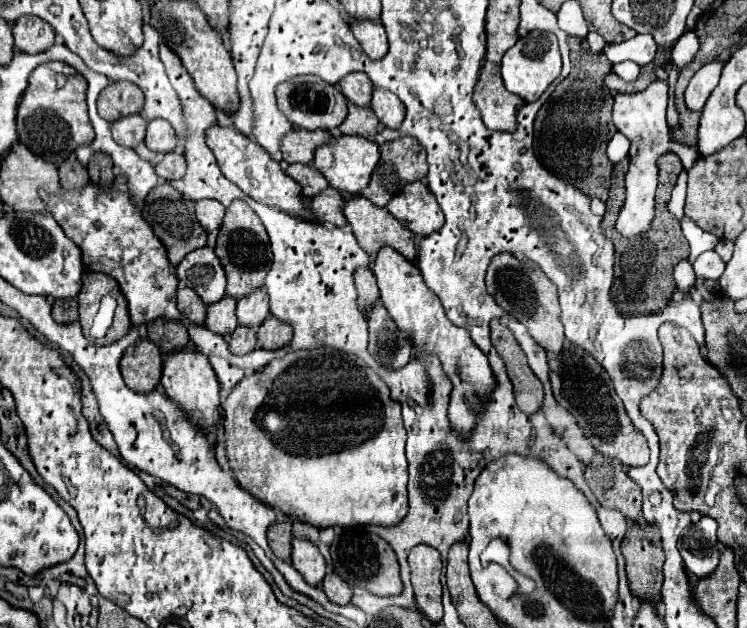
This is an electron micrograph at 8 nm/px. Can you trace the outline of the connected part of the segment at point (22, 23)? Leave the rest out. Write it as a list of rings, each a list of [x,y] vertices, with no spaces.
[[[32,16],[20,18],[16,22],[16,26],[12,26],[12,32],[14,32],[16,48],[26,54],[46,52],[48,48],[52,48],[54,40],[56,40],[52,26],[48,26],[48,22],[44,22],[40,18],[32,18]]]

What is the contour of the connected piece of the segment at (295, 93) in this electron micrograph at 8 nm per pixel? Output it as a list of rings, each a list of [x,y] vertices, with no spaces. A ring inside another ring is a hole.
[[[300,76],[300,78],[294,78],[292,82],[280,84],[276,90],[276,98],[278,98],[280,112],[294,124],[294,128],[332,130],[332,128],[338,128],[348,114],[348,102],[344,94],[336,86],[326,84],[316,76]]]

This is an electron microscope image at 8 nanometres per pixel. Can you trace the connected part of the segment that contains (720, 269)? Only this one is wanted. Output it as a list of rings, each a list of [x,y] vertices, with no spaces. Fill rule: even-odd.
[[[708,250],[704,254],[698,256],[698,260],[694,262],[694,272],[698,278],[712,278],[712,280],[718,280],[722,274],[724,274],[724,260],[714,252],[714,250]]]

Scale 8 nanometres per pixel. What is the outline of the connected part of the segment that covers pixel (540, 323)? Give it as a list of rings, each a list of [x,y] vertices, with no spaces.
[[[496,254],[486,272],[486,286],[488,294],[494,296],[496,304],[510,312],[518,322],[522,322],[530,336],[542,346],[546,352],[560,354],[564,344],[564,324],[560,322],[560,302],[558,290],[554,282],[534,264],[534,262],[520,262],[512,254]]]

